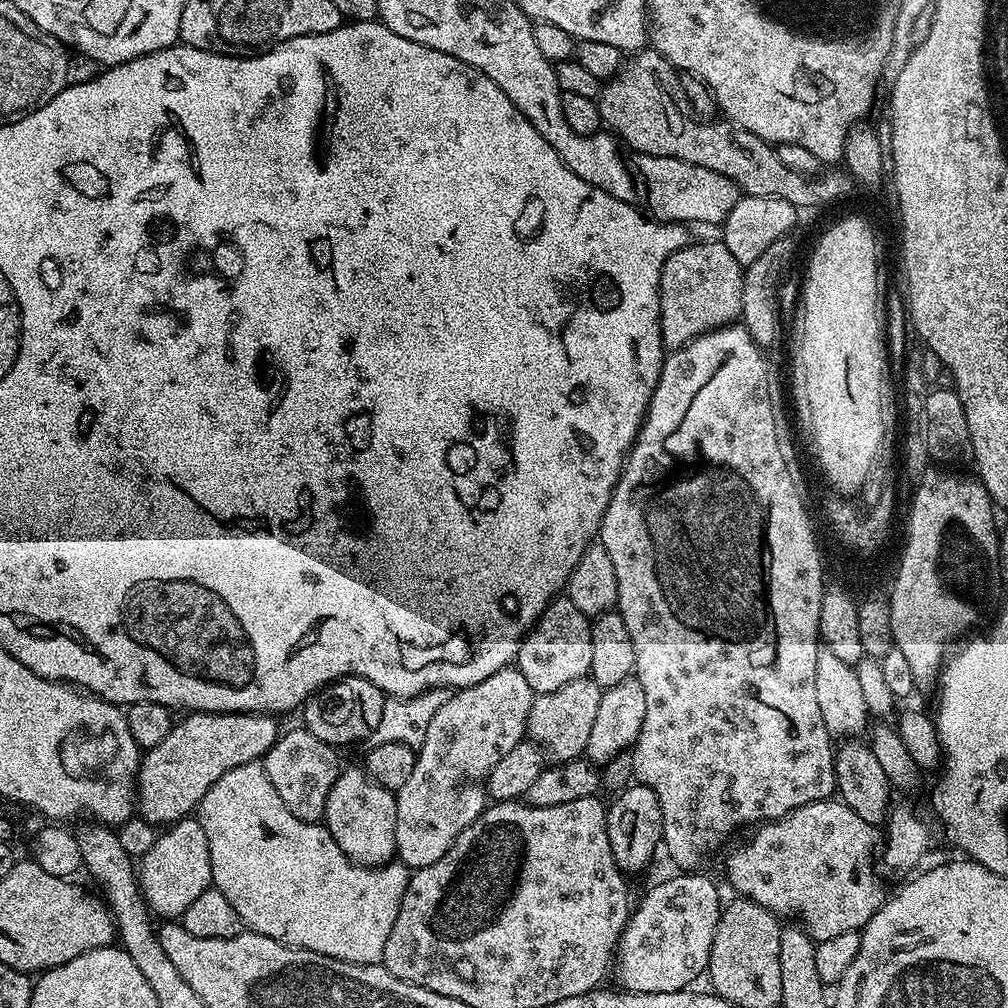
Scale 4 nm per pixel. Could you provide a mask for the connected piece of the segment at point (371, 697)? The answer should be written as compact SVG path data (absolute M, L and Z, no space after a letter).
M344 676L340 680L321 688L302 705L304 712L303 727L314 738L333 746L356 744L359 740L371 741L374 730L378 730L378 721L382 718L382 706L386 697L374 682L361 676Z

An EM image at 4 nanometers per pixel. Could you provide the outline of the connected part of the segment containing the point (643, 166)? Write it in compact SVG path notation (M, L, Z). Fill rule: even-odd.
M640 154L635 159L634 168L642 181L643 191L644 188L648 191L649 209L647 208L647 211L661 222L720 226L734 210L736 203L740 201L742 195L740 187L734 182L730 182L730 178L726 178L726 174L714 174L714 170L706 170L706 166L694 166L690 162L682 162L678 158L669 156ZM642 179L644 179L644 184Z

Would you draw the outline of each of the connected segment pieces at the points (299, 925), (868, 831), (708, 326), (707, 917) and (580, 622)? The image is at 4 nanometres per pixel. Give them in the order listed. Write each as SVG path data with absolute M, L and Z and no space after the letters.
M251 760L244 766L234 766L202 798L198 809L198 819L206 834L206 841L209 843L210 866L212 867L212 884L230 901L230 906L238 910L238 918L244 923L245 929L249 932L257 932L266 938L274 938L274 942L285 944L291 948L305 948L317 954L326 954L330 958L345 960L351 964L379 964L384 958L384 947L386 938L390 938L390 930L394 927L394 918L398 918L398 910L402 902L402 894L406 894L410 870L405 864L389 862L383 866L366 868L359 864L352 863L346 854L334 842L330 830L324 827L323 823L308 824L305 820L294 818L290 810L286 810L286 802L278 798L278 790L270 786L270 778L266 774L263 763L260 760Z
M829 798L819 800L818 802L810 802L806 806L798 806L798 810L794 810L790 814L786 814L777 820L769 820L767 824L759 825L753 832L756 833L754 833L745 844L738 845L724 860L724 872L728 875L728 880L732 883L733 890L736 891L733 893L739 894L743 899L758 902L760 906L766 906L766 910L770 910L778 918L797 916L797 918L801 920L797 921L799 921L804 931L807 932L813 940L819 942L821 940L829 940L830 938L838 938L838 934L860 932L864 925L868 923L868 919L884 905L886 891L884 892L884 884L880 881L879 874L876 873L876 864L878 868L878 840L876 844L877 825L862 822L862 818L858 818L858 814L854 814L854 810L850 810L850 806L846 806L843 800L839 798Z
M719 239L708 240L705 244L689 242L685 248L671 252L664 259L660 279L660 329L665 349L668 352L676 352L708 332L737 323L741 319L743 285L744 268Z
M676 874L673 880L664 880L661 884L656 884L640 900L638 908L633 907L628 917L628 925L624 928L624 933L620 935L620 943L617 944L614 953L614 970L617 970L617 978L620 979L619 987L626 992L645 992L646 994L666 994L667 992L682 992L696 980L696 976L703 977L708 967L710 958L710 946L714 942L714 930L720 921L722 911L722 899L720 892L716 889L716 884L708 876L696 876L700 874Z
M566 598L551 600L548 608L521 639L514 664L534 694L562 690L562 686L589 675L592 654L592 620Z

